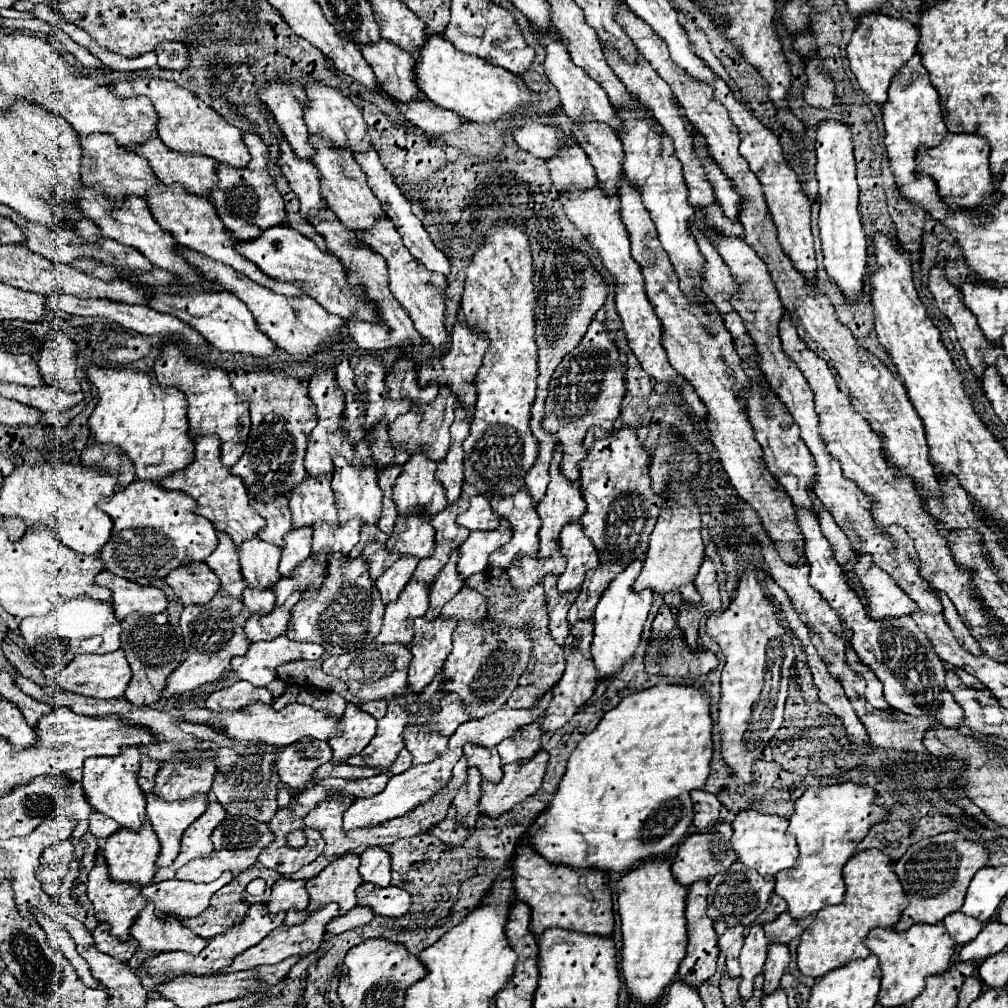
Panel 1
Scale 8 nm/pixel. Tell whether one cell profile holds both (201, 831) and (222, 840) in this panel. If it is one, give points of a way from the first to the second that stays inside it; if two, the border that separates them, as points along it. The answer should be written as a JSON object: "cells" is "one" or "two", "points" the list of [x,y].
{"cells":"two","points":[[174,878],[177,869],[184,867],[189,861],[206,857],[213,852],[214,847],[211,835],[222,823],[222,820],[228,816]]}

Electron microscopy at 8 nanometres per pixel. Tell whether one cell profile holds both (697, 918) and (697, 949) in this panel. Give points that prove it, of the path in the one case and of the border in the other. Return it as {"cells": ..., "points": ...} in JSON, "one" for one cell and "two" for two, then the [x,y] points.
{"cells":"one","points":[[700,934]]}

